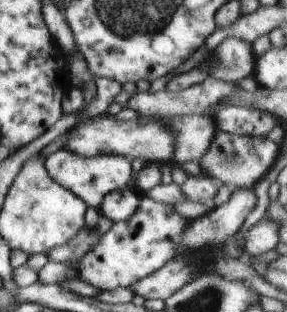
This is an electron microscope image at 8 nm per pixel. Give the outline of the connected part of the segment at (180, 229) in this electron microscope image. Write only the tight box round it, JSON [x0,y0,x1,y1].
[78,194,189,291]

